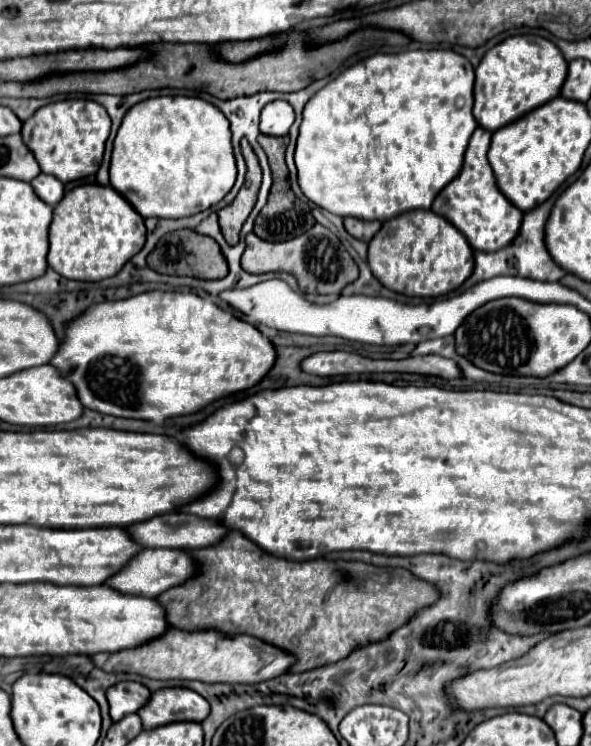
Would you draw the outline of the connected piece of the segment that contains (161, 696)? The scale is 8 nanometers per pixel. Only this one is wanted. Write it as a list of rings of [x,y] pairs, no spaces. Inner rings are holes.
[[[164,687],[154,691],[150,701],[138,711],[144,729],[154,729],[172,721],[204,721],[208,713],[208,701],[186,687]]]

